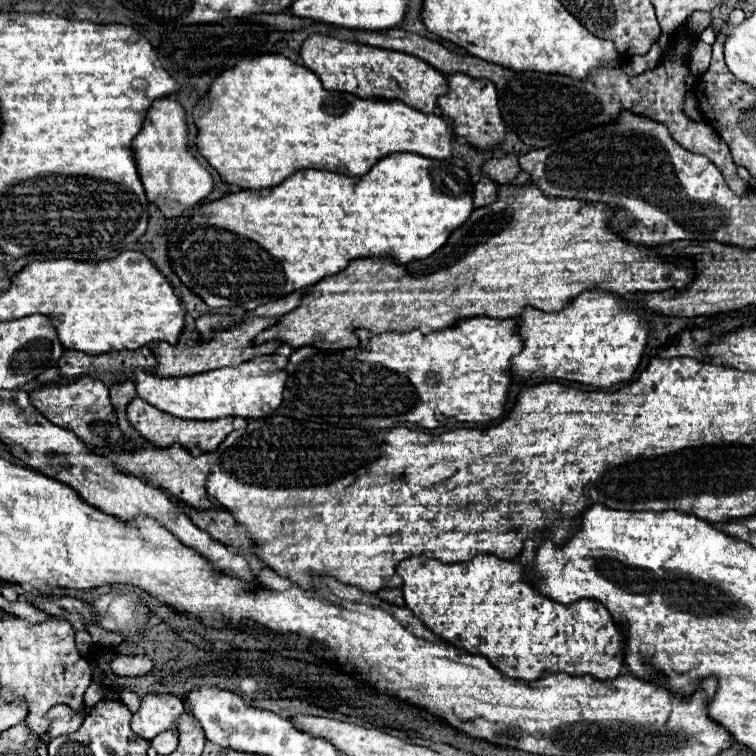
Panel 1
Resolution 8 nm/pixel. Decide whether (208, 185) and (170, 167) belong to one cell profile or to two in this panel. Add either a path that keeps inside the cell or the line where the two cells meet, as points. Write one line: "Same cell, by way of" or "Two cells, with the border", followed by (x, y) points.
Same cell, by way of (190, 164)

